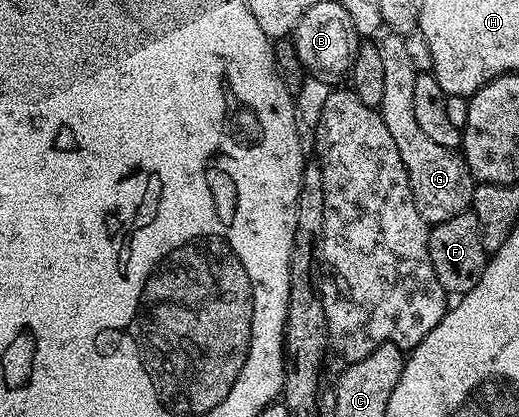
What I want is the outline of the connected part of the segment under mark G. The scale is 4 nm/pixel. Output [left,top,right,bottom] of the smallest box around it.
[379,32,476,224]

